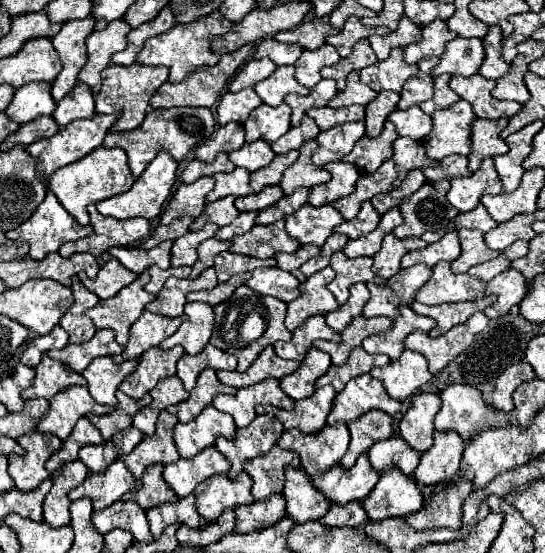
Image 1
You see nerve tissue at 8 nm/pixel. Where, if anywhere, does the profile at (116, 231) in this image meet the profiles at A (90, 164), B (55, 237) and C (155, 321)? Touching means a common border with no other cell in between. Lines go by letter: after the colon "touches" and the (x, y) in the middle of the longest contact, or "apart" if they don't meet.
A: touches (88, 211)
B: touches (79, 238)
C: apart

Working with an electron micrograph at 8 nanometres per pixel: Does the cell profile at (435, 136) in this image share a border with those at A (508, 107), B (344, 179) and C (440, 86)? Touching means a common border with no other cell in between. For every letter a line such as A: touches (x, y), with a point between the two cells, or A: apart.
A: touches (470, 105)
B: apart
C: touches (446, 107)

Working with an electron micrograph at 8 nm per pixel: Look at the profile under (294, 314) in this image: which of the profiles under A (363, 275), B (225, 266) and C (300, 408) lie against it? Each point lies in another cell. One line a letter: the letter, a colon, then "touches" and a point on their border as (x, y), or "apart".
A: touches (329, 284)
B: apart
C: apart

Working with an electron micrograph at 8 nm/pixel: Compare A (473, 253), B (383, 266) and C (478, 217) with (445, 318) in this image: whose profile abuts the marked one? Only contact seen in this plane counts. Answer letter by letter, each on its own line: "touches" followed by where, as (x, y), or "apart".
A: apart
B: apart
C: apart

